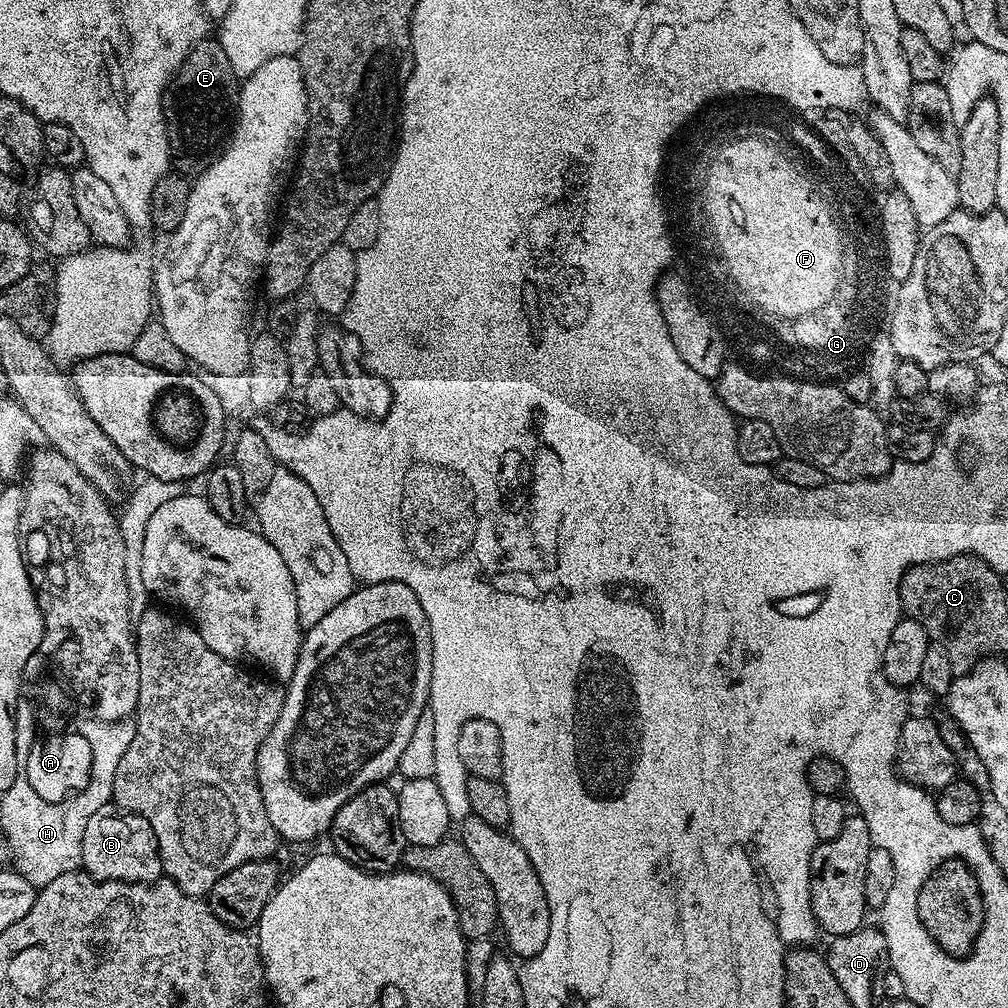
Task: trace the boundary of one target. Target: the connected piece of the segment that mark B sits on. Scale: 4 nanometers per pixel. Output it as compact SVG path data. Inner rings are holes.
M105 810L86 822L86 834L82 834L82 868L95 880L131 884L153 884L164 876L158 842L150 822L123 810Z

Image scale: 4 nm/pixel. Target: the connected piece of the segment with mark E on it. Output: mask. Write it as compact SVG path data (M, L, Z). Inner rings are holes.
M205 38L192 47L190 54L180 64L170 85L171 91L176 91L180 99L180 117L169 119L168 151L170 164L179 175L185 178L195 178L207 170L220 157L226 147L226 141L234 127L234 113L238 108L238 77L230 70L230 61L226 59L226 50L222 50L219 39Z

